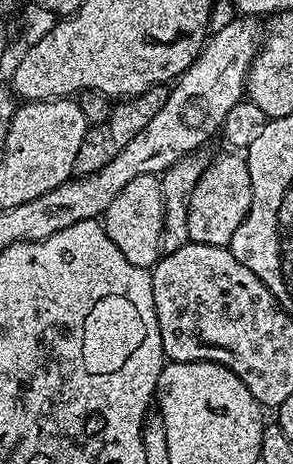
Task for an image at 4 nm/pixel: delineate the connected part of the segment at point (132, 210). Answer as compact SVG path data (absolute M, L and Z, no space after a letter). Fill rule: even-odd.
M152 173L131 179L131 183L127 183L127 187L123 187L119 195L115 195L111 207L107 207L103 214L103 224L111 243L119 247L119 252L122 253L123 259L127 259L127 263L135 263L135 267L152 270L163 256L163 191L160 176Z

